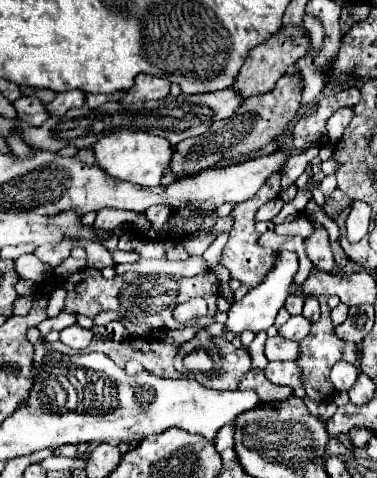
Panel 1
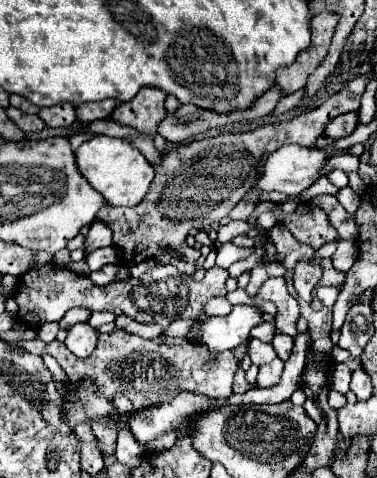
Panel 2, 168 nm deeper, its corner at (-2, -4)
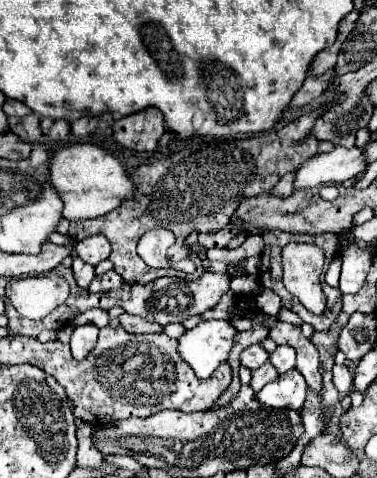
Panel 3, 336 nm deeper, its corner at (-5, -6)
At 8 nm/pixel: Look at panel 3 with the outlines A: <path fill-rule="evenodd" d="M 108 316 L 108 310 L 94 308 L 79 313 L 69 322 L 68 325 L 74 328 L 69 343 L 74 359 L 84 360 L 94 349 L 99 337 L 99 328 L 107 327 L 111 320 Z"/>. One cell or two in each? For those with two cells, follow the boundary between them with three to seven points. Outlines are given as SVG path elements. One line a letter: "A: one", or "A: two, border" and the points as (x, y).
A: two, border (99, 327), (89, 322), (79, 324), (74, 328)

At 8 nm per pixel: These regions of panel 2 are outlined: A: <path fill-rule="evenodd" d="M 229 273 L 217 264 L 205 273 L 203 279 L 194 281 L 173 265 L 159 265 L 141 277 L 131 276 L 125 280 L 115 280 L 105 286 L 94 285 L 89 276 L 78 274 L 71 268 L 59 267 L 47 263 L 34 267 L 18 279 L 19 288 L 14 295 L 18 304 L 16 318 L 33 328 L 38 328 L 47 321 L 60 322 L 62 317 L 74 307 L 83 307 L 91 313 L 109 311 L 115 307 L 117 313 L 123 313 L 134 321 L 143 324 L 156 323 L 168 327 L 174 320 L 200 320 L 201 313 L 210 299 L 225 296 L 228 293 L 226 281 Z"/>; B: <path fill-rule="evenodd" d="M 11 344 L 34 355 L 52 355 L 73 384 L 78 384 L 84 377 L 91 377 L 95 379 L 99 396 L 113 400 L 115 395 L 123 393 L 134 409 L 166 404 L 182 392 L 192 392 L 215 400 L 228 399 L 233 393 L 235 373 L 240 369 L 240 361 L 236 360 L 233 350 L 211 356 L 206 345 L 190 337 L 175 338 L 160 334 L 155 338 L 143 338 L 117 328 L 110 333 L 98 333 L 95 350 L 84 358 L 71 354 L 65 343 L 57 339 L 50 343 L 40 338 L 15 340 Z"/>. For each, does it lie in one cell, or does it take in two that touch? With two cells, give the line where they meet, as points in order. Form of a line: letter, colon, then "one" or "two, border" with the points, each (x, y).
A: one
B: one

